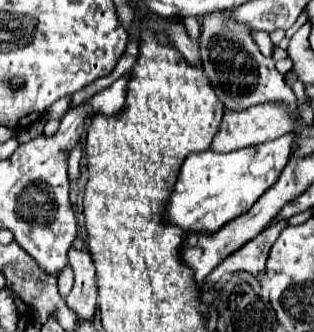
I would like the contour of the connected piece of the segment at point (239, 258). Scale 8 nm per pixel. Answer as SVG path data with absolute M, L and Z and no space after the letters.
M286 219L282 221L276 221L274 225L268 225L266 229L262 229L252 241L248 241L244 247L240 247L240 251L228 255L208 277L206 277L206 283L216 283L224 271L248 271L252 275L258 275L264 265L266 265L266 259L268 259L268 251L272 247L272 243L280 237L282 229L288 225Z

